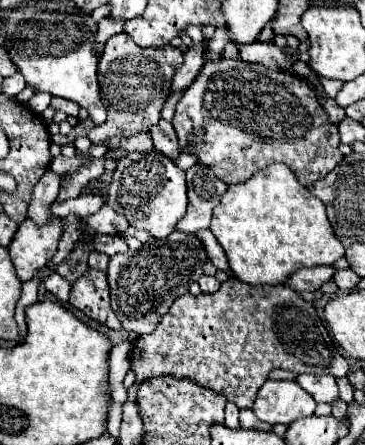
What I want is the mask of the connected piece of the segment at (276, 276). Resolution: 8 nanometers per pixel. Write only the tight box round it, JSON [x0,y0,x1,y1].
[210,163,344,285]

